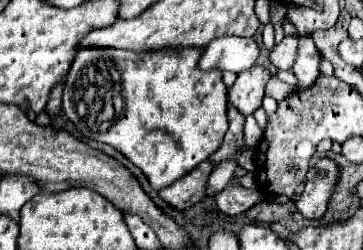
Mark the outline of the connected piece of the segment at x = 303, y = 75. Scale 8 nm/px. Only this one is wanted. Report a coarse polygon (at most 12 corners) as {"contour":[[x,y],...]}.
{"contour":[[301,37],[291,71],[299,87],[319,75],[319,53],[311,37]]}

